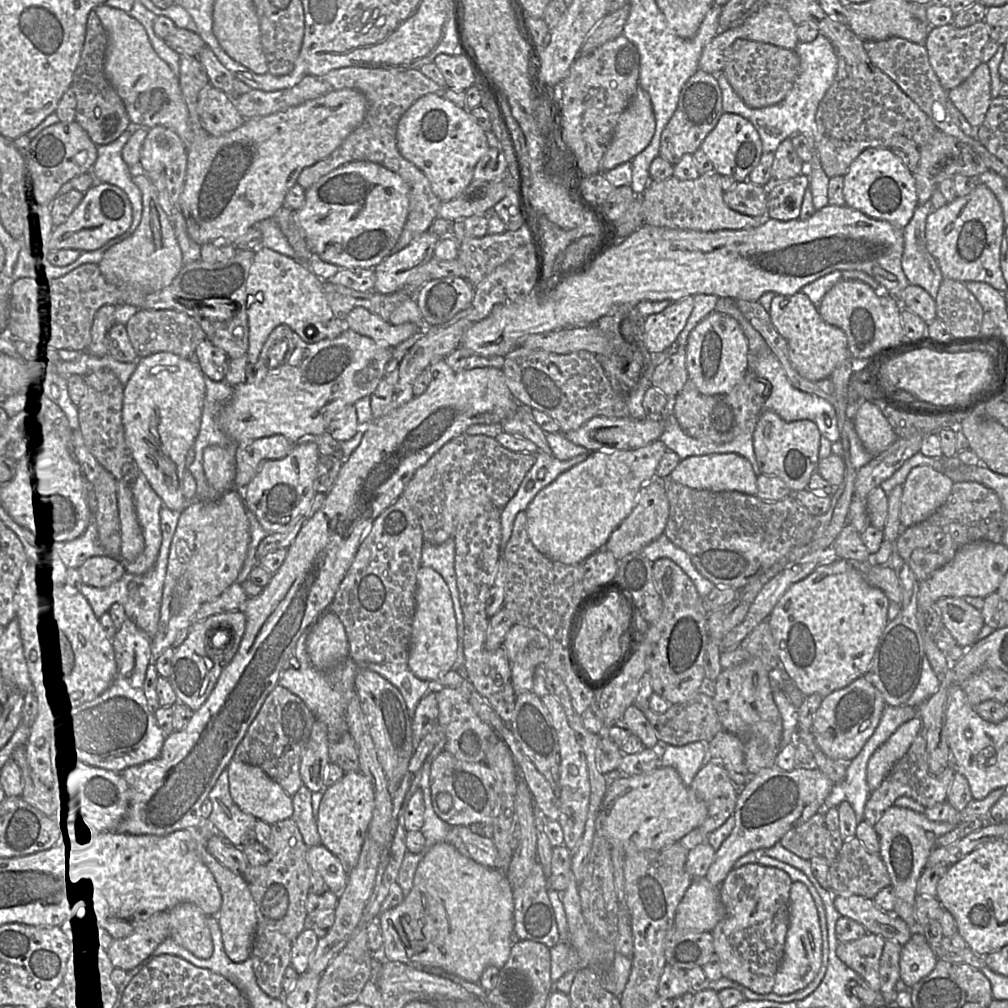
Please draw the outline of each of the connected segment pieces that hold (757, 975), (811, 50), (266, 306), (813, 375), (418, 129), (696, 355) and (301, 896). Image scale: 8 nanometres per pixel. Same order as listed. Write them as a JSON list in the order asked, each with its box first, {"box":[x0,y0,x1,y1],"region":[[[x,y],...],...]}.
[{"box":[711,863,793,994],"region":[[[749,863],[732,869],[719,886],[725,916],[711,931],[714,954],[718,956],[724,978],[741,984],[757,994],[769,994],[784,954],[786,935],[790,924],[790,890],[793,881],[781,869]]]},{"box":[716,33,838,153],"region":[[[821,33],[812,42],[799,42],[794,51],[800,60],[798,77],[786,97],[775,105],[751,108],[736,94],[723,72],[716,76],[722,91],[723,111],[739,114],[754,125],[762,141],[763,153],[774,153],[783,140],[799,133],[811,140],[815,149],[816,112],[835,79],[838,59],[831,42]]]},{"box":[247,246,345,364],"region":[[[260,246],[247,279],[247,315],[249,327],[248,362],[255,364],[264,343],[277,326],[284,324],[306,343],[338,337],[345,329],[338,320],[323,291],[324,281],[300,261]]]},{"box":[769,291,850,381],"region":[[[798,291],[793,295],[776,294],[772,299],[769,314],[776,330],[787,342],[791,364],[803,378],[810,381],[828,378],[837,366],[850,356],[844,331],[825,322],[803,292]]]},{"box":[396,94,490,202],"region":[[[436,94],[422,96],[402,115],[397,126],[396,140],[399,153],[424,173],[432,192],[441,202],[455,199],[471,184],[477,163],[490,148],[486,132],[470,116],[469,110],[459,108]]]},{"box":[686,311,748,396],"region":[[[713,311],[690,332],[686,344],[686,369],[689,380],[700,393],[711,396],[730,392],[748,368],[748,340],[733,317]]]},{"box":[243,818,312,941],"region":[[[292,818],[271,825],[269,861],[260,866],[250,866],[243,876],[256,905],[258,927],[276,930],[291,941],[308,926],[306,900],[311,890],[312,869],[306,859],[307,846]]]}]

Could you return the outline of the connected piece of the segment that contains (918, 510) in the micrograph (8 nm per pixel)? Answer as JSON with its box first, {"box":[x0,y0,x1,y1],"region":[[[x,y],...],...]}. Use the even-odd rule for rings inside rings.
{"box":[899,465,953,528],"region":[[[929,465],[914,467],[903,483],[899,519],[902,528],[929,518],[949,496],[953,481]]]}

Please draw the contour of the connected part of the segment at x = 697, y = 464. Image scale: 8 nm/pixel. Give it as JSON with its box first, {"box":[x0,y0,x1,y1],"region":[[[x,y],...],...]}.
{"box":[670,453,757,496],"region":[[[736,453],[688,457],[680,461],[671,472],[670,478],[679,484],[698,490],[738,491],[752,496],[756,496],[757,493],[757,475],[751,463]]]}

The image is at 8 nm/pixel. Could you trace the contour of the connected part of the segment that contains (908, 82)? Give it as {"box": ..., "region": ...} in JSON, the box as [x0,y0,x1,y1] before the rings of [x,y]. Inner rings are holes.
{"box":[864,37,976,143],"region":[[[891,37],[881,41],[864,41],[864,49],[871,62],[888,75],[928,115],[938,129],[964,143],[976,142],[975,134],[965,134],[953,120],[948,106],[948,93],[930,65],[924,44]]]}

